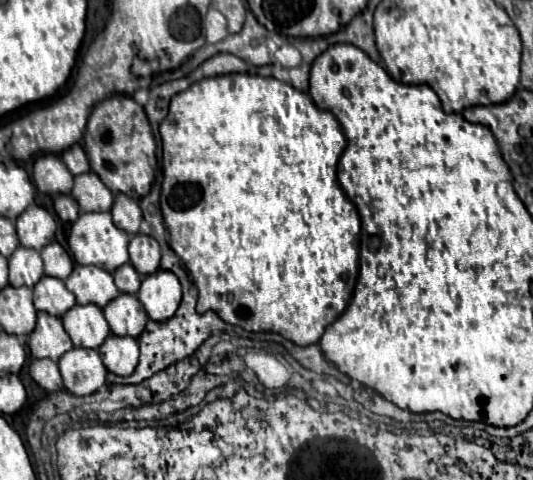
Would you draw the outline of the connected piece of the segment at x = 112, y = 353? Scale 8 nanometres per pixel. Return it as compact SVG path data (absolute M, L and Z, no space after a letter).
M109 335L105 343L97 349L105 367L115 373L115 375L131 375L139 363L139 347L135 337L119 337L119 335Z

